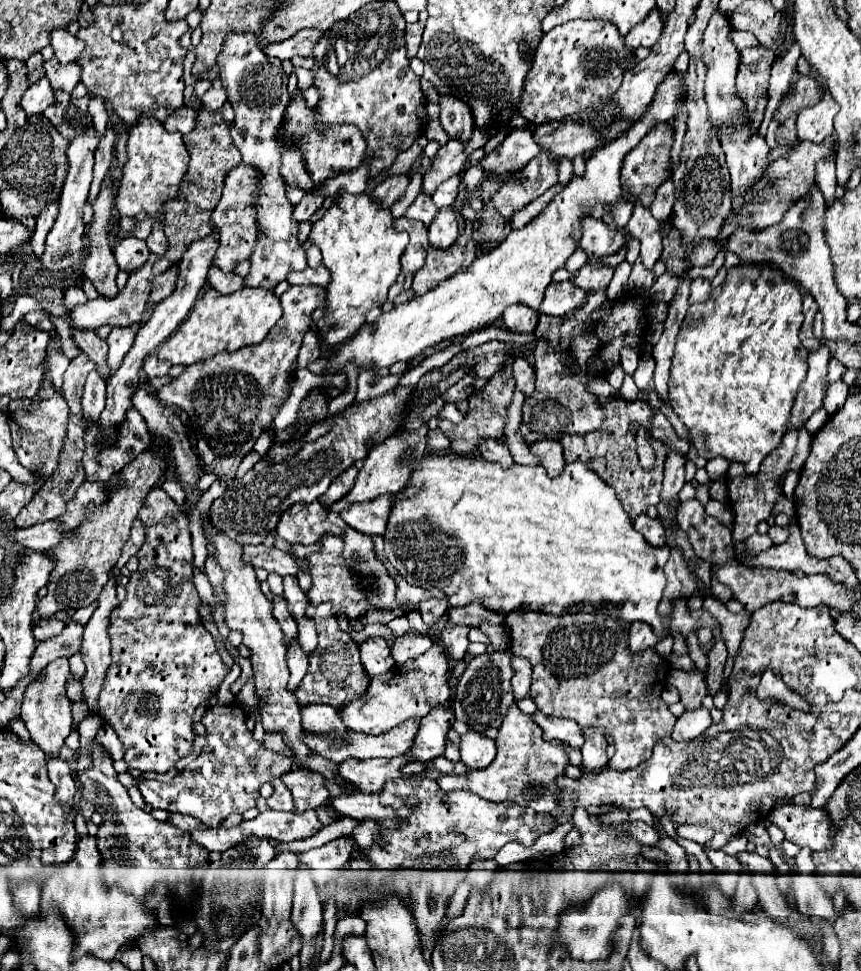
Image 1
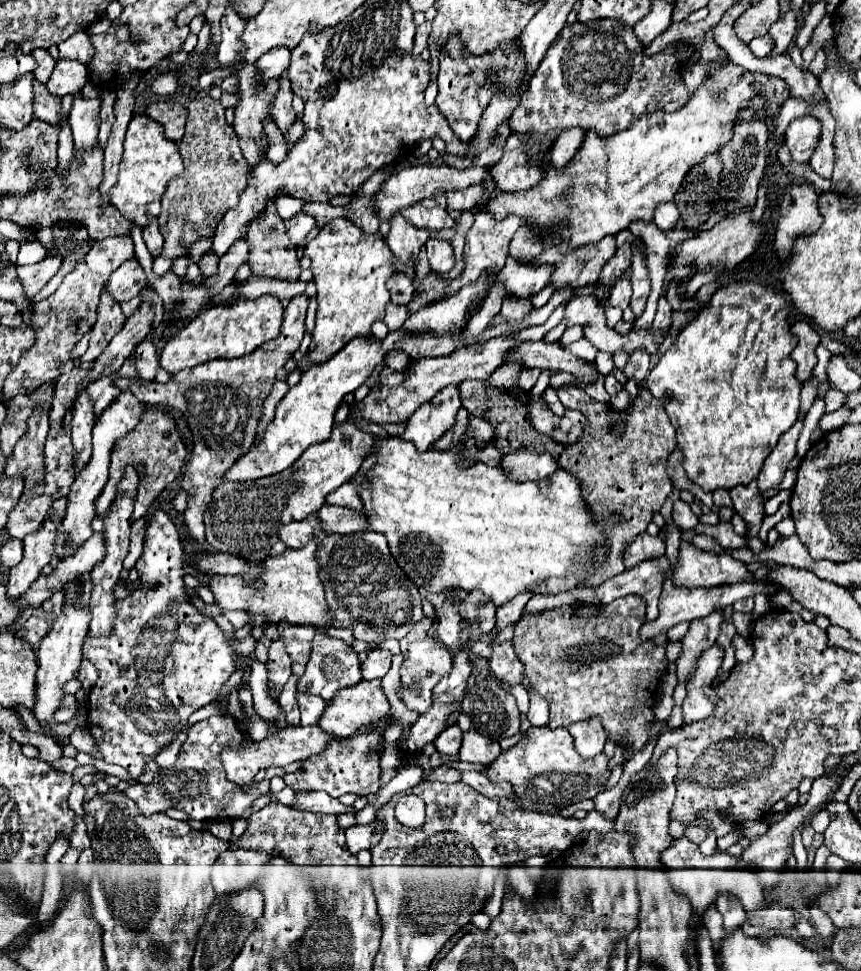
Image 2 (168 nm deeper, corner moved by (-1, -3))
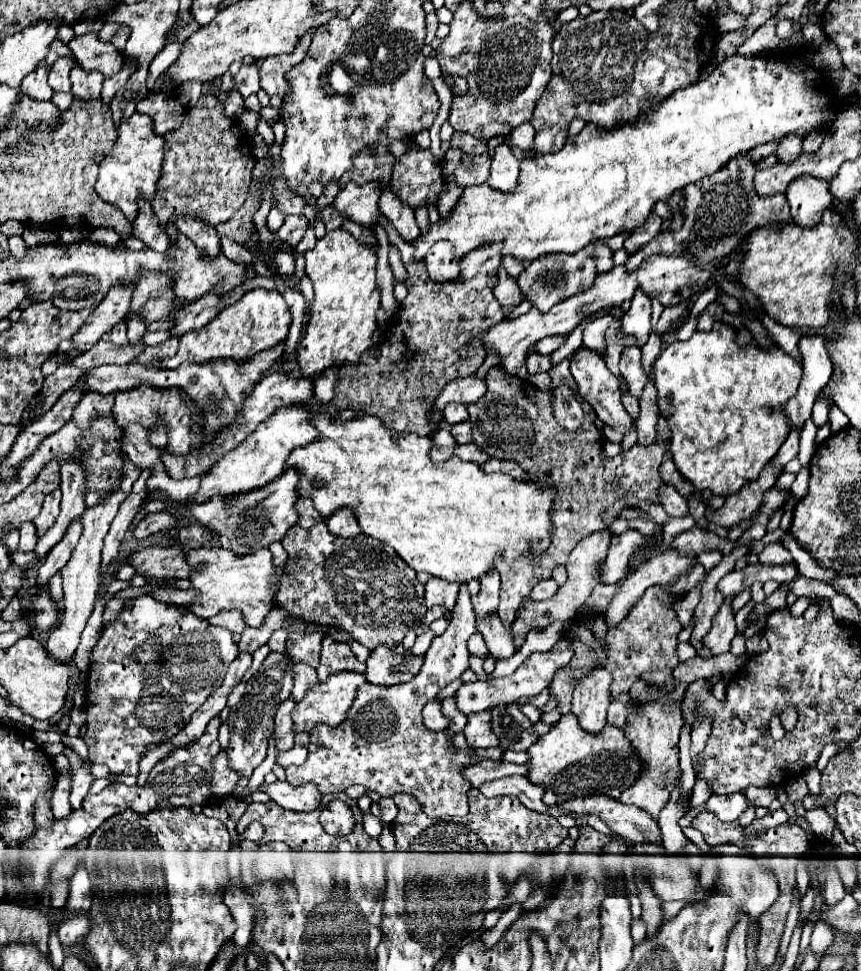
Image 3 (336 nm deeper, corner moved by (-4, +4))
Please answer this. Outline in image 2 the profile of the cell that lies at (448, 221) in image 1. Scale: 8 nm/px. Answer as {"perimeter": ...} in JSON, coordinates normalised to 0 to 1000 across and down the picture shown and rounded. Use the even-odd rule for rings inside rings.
{"perimeter":[[[501,245],[501,247],[496,247],[494,255],[496,255],[496,266],[498,266],[503,280],[521,280],[524,278],[524,274],[528,272],[528,266],[526,266],[526,255],[524,255],[521,247],[503,247]]]}

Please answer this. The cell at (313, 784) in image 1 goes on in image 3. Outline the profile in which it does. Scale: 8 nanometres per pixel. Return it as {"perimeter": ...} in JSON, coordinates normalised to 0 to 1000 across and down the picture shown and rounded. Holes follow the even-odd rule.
{"perimeter":[[[534,602],[530,623],[525,627],[523,644],[513,656],[506,656],[495,670],[490,691],[469,705],[441,708],[423,703],[416,708],[411,726],[397,747],[369,747],[360,755],[358,782],[348,790],[332,792],[332,804],[341,811],[365,806],[372,817],[395,817],[407,808],[423,808],[444,821],[460,817],[481,819],[497,841],[537,841],[544,837],[544,813],[546,804],[537,800],[541,788],[551,788],[562,782],[581,784],[585,773],[581,769],[569,771],[530,771],[523,765],[525,753],[499,753],[490,745],[490,728],[502,722],[520,703],[532,699],[544,689],[541,660],[553,652],[553,631],[546,621],[544,602]]]}

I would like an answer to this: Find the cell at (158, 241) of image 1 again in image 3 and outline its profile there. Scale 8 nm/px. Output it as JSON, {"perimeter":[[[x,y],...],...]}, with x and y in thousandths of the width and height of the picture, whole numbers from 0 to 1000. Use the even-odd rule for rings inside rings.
{"perimeter":[[[160,205],[160,213],[163,213],[160,223],[153,230],[156,244],[160,244],[170,254],[174,254],[184,261],[193,261],[193,256],[197,254],[197,246],[188,238],[186,228],[177,215],[177,209],[170,205]]]}

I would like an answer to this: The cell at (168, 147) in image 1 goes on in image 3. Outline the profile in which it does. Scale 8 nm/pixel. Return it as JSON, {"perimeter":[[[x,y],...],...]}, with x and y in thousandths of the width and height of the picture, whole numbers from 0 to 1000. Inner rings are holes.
{"perimeter":[[[156,116],[137,131],[137,143],[128,158],[121,158],[114,162],[114,186],[111,186],[111,199],[128,211],[137,213],[149,228],[156,228],[160,221],[160,203],[179,205],[181,188],[186,184],[190,164],[190,141],[179,137],[177,123],[163,116]]]}

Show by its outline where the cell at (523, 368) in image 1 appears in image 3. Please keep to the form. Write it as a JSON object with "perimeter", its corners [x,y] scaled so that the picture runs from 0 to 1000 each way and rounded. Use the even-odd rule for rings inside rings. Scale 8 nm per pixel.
{"perimeter":[[[618,364],[611,368],[611,378],[613,384],[627,384],[627,382],[636,382],[641,378],[639,374],[639,366],[627,366],[627,364]]]}

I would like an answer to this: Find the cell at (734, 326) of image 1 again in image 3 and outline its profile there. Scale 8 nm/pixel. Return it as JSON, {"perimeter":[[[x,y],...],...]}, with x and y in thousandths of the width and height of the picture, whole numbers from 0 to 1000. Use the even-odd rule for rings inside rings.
{"perimeter":[[[832,331],[829,339],[825,343],[808,341],[799,351],[785,351],[785,353],[780,353],[778,357],[774,357],[769,361],[769,366],[760,374],[760,396],[764,401],[764,419],[767,419],[767,425],[776,434],[776,440],[778,440],[778,458],[776,458],[776,462],[780,467],[780,475],[785,477],[785,483],[790,485],[790,489],[806,499],[806,504],[811,504],[811,506],[822,504],[829,510],[850,510],[850,508],[859,506],[859,502],[866,495],[878,495],[880,489],[883,489],[883,485],[887,483],[887,479],[904,467],[906,458],[915,450],[915,436],[913,436],[913,429],[908,425],[908,415],[913,415],[922,407],[922,401],[927,401],[927,392],[931,388],[929,374],[925,374],[925,370],[920,370],[918,366],[913,366],[906,357],[885,359],[885,357],[869,355],[869,357],[859,359],[852,349],[855,349],[855,339],[848,337],[848,335],[843,335],[843,333],[839,333],[839,331]]]}

